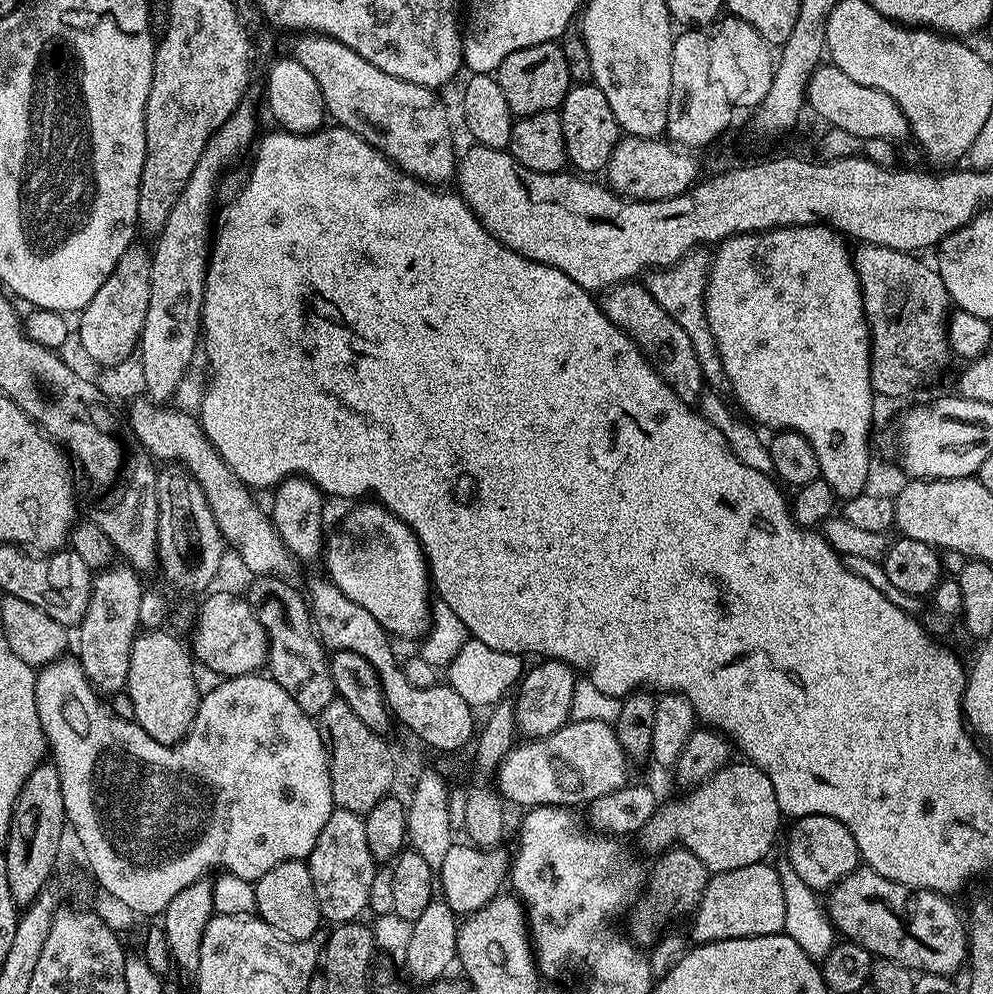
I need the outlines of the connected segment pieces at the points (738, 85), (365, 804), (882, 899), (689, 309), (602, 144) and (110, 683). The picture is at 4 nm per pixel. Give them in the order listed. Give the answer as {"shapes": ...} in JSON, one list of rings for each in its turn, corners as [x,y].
{"shapes":[[[[727,15],[722,24],[722,32],[718,33],[708,48],[712,67],[708,69],[708,77],[716,81],[711,84],[720,88],[722,94],[734,97],[735,105],[740,109],[755,109],[766,98],[773,82],[775,72],[775,55],[772,46],[748,22],[734,15]]],[[[335,699],[318,717],[320,737],[328,751],[328,769],[332,783],[332,803],[335,807],[366,814],[393,791],[397,757],[388,749],[385,737],[370,730],[350,706],[342,699]]],[[[861,866],[829,889],[826,894],[826,911],[843,939],[853,940],[873,957],[893,960],[913,973],[929,972],[932,976],[948,976],[965,967],[968,959],[968,934],[966,920],[951,904],[947,895],[931,892],[925,888],[907,888],[905,884],[894,882],[873,868]]],[[[696,255],[685,256],[679,264],[673,267],[649,271],[646,276],[646,287],[658,302],[658,306],[662,306],[662,310],[666,310],[666,314],[670,314],[670,318],[674,318],[674,322],[678,322],[682,330],[686,330],[690,342],[694,342],[694,354],[698,354],[698,362],[702,366],[705,381],[713,389],[720,390],[726,384],[724,367],[716,349],[714,334],[710,330],[710,322],[706,318],[704,305],[704,291],[708,285],[706,273],[709,271],[710,264],[707,259],[703,260],[702,257]]],[[[595,82],[576,84],[568,89],[564,103],[558,111],[562,122],[562,138],[566,142],[568,164],[580,174],[603,173],[607,169],[610,154],[614,154],[616,144],[622,139],[618,118],[614,118],[614,110],[610,110],[606,94],[602,94]]],[[[127,562],[118,564],[99,569],[93,575],[90,602],[86,606],[86,614],[82,622],[78,625],[80,665],[86,678],[101,694],[125,691],[130,670],[132,644],[140,628],[138,605],[142,603],[146,591],[145,585],[140,585],[141,573]]]]}

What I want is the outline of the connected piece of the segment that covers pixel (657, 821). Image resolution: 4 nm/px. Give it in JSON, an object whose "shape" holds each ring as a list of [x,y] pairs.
{"shape":[[[729,762],[725,768],[719,768],[710,779],[704,780],[695,788],[685,791],[684,796],[672,800],[669,804],[661,803],[656,813],[640,829],[638,839],[648,852],[663,853],[674,847],[690,850],[708,867],[709,873],[738,870],[738,866],[750,866],[761,863],[764,856],[772,848],[776,835],[780,832],[782,813],[778,806],[778,798],[774,798],[774,786],[770,786],[770,778],[758,766],[747,762]]]}

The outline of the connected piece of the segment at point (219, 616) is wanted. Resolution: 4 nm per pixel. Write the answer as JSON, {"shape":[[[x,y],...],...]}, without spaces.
{"shape":[[[216,592],[213,594],[213,596],[207,596],[208,595],[205,595],[203,597],[205,600],[201,602],[200,609],[198,609],[196,612],[196,629],[194,629],[192,632],[192,644],[190,640],[190,651],[193,657],[195,657],[195,659],[199,661],[201,665],[204,663],[210,671],[217,672],[217,677],[220,678],[227,678],[230,676],[251,676],[253,674],[259,673],[261,669],[265,667],[266,661],[268,659],[268,635],[262,626],[262,622],[258,622],[256,611],[249,606],[247,599],[240,598],[240,600],[236,600],[236,596],[232,592]]]}

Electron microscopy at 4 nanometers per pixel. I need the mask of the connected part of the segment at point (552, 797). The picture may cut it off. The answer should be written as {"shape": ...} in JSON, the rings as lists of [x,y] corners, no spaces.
{"shape":[[[573,719],[559,730],[540,740],[520,742],[511,748],[494,772],[494,784],[501,797],[509,805],[521,804],[521,809],[541,808],[543,804],[557,806],[588,806],[592,800],[618,791],[629,783],[630,761],[618,742],[616,729],[606,721],[582,721]]]}

